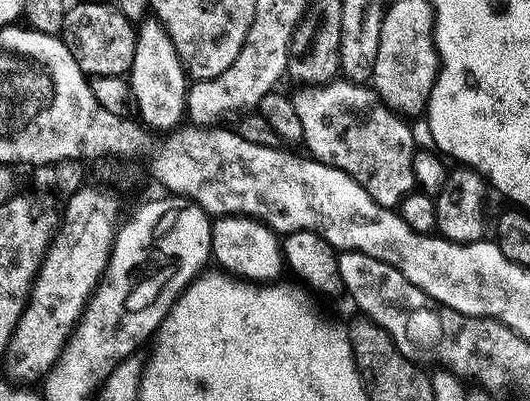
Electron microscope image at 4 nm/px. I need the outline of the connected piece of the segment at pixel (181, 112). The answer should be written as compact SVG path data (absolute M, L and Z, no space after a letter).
M149 17L137 27L135 57L129 70L129 94L132 106L141 115L153 115L153 127L160 133L168 133L186 118L185 93L187 76L176 53L176 47L167 29L154 17Z

